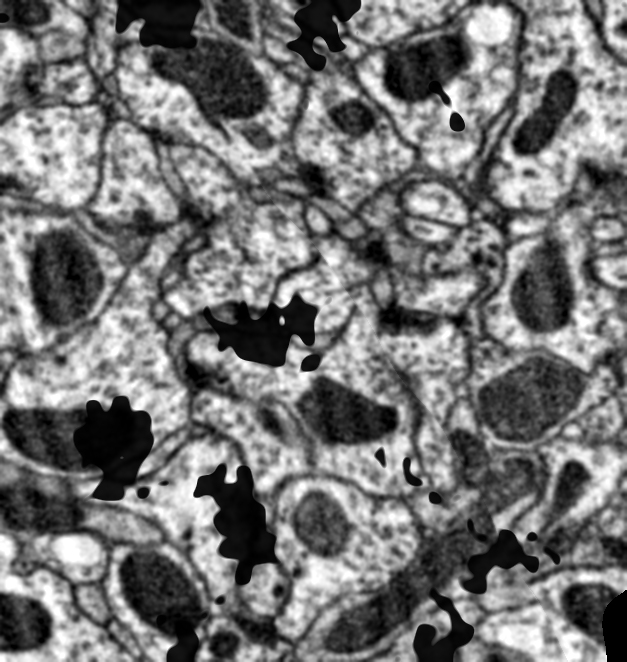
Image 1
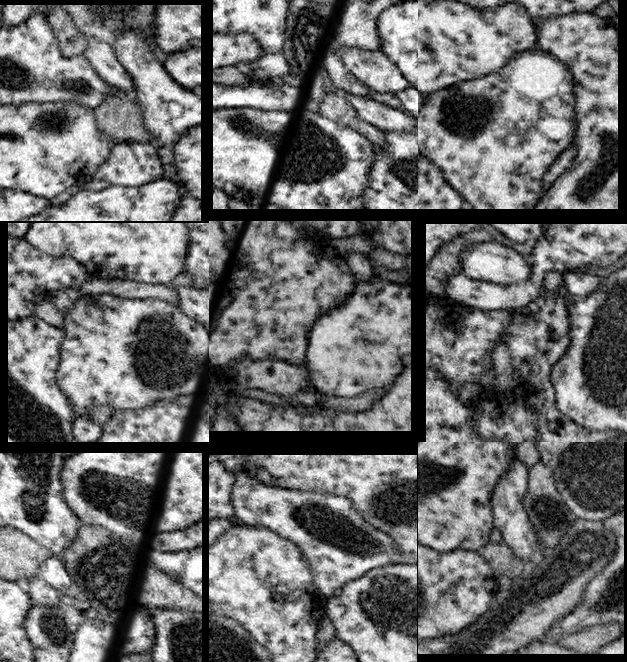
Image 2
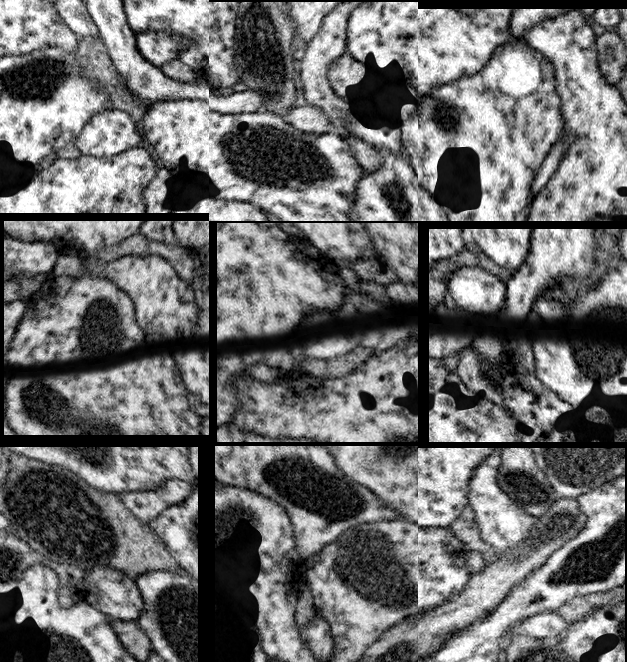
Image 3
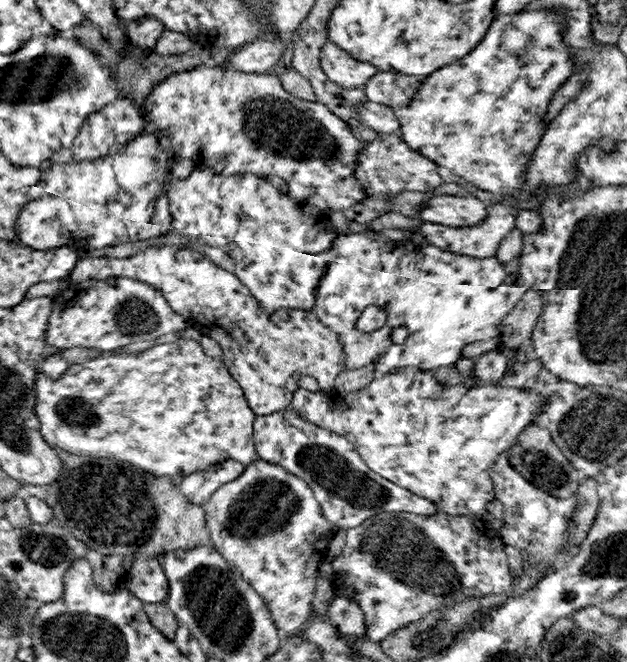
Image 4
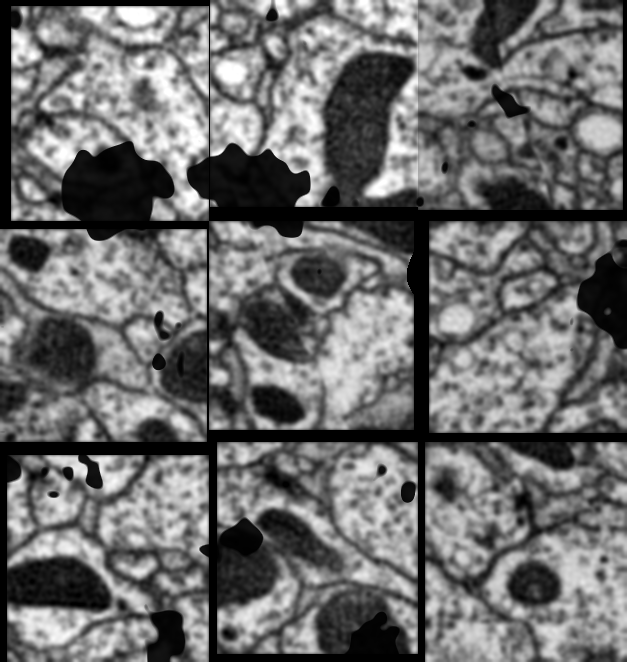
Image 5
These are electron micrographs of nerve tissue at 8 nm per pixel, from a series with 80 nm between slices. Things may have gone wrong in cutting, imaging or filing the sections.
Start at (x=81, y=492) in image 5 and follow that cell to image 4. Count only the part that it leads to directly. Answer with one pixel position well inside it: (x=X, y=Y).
(x=57, y=3)

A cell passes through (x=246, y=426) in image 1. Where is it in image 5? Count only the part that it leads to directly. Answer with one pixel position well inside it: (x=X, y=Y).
(x=257, y=501)

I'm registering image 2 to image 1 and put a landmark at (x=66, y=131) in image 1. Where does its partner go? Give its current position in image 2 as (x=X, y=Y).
(x=130, y=212)

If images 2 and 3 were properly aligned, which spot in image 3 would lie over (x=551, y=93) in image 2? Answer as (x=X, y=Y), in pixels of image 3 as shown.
(x=534, y=91)

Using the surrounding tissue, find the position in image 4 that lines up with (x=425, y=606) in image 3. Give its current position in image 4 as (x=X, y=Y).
(x=470, y=588)

